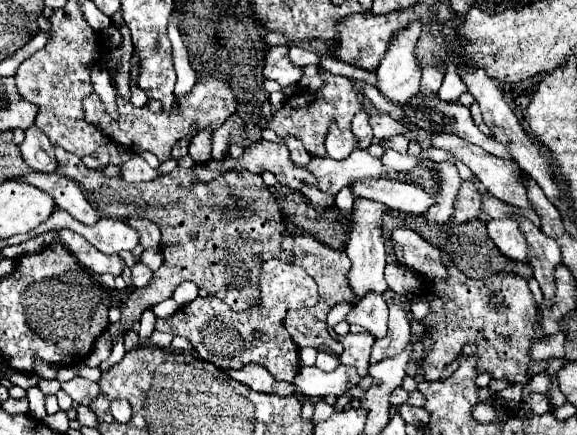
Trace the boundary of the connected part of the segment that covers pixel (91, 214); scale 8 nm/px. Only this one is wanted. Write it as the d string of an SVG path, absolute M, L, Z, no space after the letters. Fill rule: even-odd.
M32 172L32 174L20 176L16 180L28 182L32 186L48 192L54 198L56 206L64 208L78 222L82 222L86 226L92 226L94 222L98 222L98 212L90 206L90 202L84 198L80 186L74 180L70 180L66 176L60 176L56 172L52 172L52 174Z

